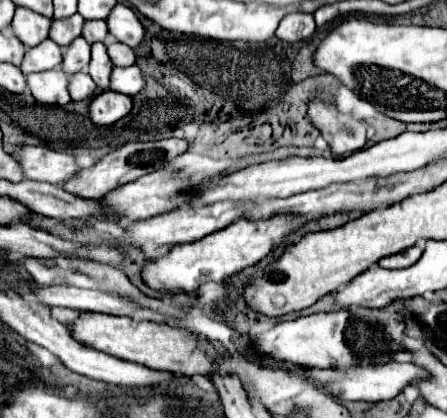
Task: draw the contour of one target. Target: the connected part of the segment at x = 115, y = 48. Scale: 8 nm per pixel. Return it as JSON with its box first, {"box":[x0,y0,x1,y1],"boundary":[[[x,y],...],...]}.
{"box":[107,43,135,67],"boundary":[[[111,43],[107,47],[107,53],[109,53],[109,59],[113,61],[113,65],[117,65],[117,67],[127,67],[127,65],[135,63],[133,49],[123,43]]]}

